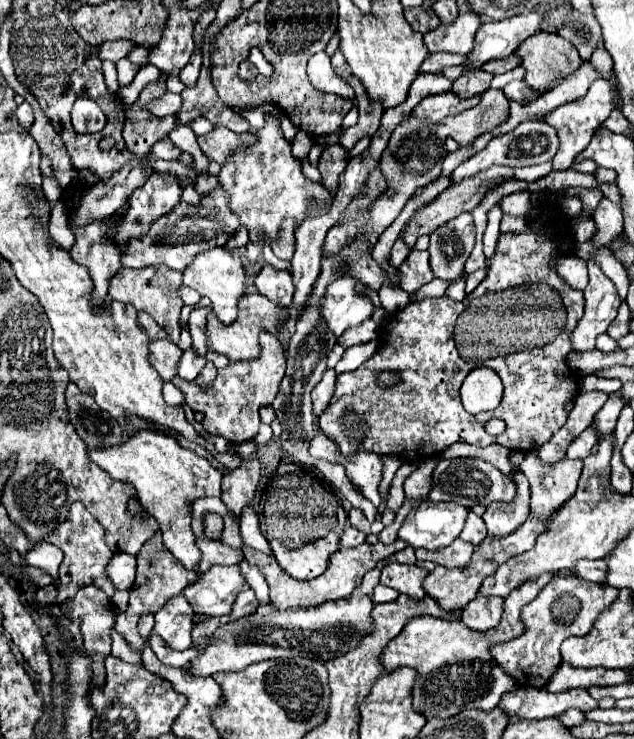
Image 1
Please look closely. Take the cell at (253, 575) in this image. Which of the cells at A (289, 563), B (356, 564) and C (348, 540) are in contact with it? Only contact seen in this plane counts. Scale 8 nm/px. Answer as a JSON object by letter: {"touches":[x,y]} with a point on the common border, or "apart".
{"A":"apart","B":{"touches":[262,574]},"C":"apart"}

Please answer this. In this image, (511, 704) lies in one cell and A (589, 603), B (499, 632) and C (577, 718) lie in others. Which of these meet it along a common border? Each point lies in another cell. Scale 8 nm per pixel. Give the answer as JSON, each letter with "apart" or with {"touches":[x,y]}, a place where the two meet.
{"A":{"touches":[531,686]},"B":{"touches":[506,693]},"C":{"touches":[573,708]}}

